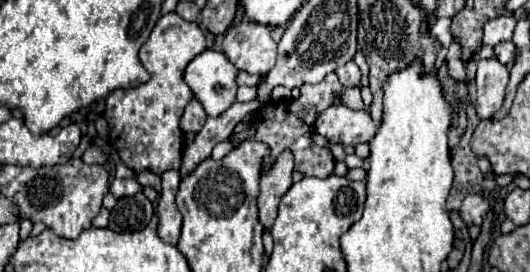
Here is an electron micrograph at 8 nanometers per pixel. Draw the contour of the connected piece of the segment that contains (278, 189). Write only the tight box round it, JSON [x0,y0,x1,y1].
[259,149,293,229]

